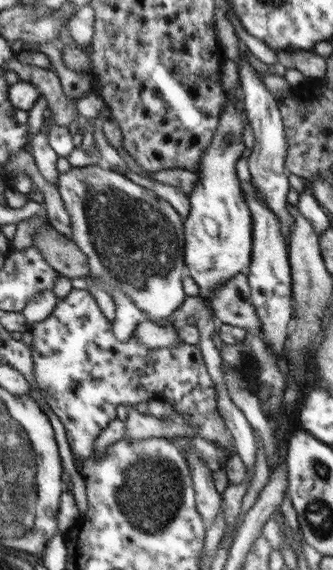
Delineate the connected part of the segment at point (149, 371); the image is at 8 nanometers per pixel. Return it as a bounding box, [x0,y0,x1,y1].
[29,288,236,472]

